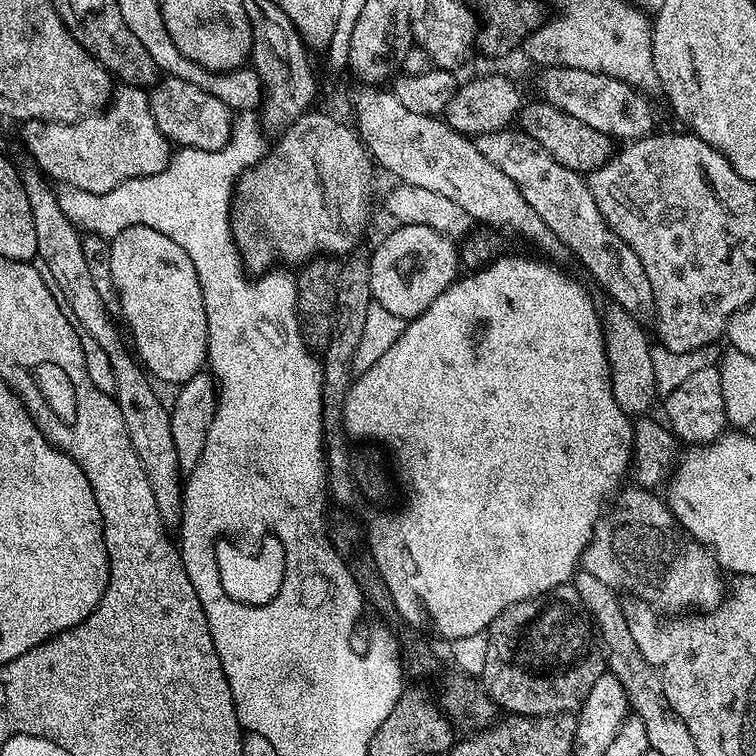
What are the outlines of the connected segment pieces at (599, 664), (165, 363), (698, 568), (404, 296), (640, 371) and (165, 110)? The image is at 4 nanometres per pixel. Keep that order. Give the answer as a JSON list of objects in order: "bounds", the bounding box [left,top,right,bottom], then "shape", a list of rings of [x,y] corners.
[{"bounds":[482,583,606,716],"shape":[[[571,583],[559,584],[558,587],[550,589],[549,592],[543,592],[540,596],[526,598],[522,602],[514,602],[514,606],[502,610],[502,614],[498,614],[498,618],[494,618],[494,622],[486,631],[489,645],[486,649],[485,668],[482,675],[484,691],[492,697],[493,704],[499,706],[508,714],[518,716],[559,716],[571,713],[573,710],[579,709],[580,705],[584,703],[586,694],[590,694],[590,686],[594,686],[594,682],[598,682],[598,678],[606,670],[606,657],[604,655],[604,646],[600,642],[600,633],[597,632],[596,625],[592,622],[592,615],[586,610],[578,590]]]},{"bounds":[108,224,208,386],"shape":[[[141,224],[111,237],[108,257],[121,300],[122,320],[132,331],[131,343],[139,363],[157,381],[165,380],[173,386],[185,384],[201,372],[208,358],[206,306],[194,262],[178,242],[170,242],[166,234]]]},{"bounds":[580,486,726,614],"shape":[[[637,486],[627,488],[611,501],[606,515],[593,530],[590,542],[580,556],[583,571],[594,574],[594,578],[606,582],[606,586],[616,589],[617,593],[631,594],[646,601],[661,614],[688,614],[693,610],[708,614],[719,608],[726,599],[726,576],[720,563],[712,555],[712,549],[699,544],[676,521],[676,515],[668,509],[661,497],[659,500],[655,496],[655,491]]]},{"bounds":[368,224,462,322],"shape":[[[400,224],[394,228],[368,260],[370,290],[375,303],[407,322],[422,314],[457,280],[462,265],[457,241],[451,236],[430,226]]]},{"bounds":[602,306,658,414],"shape":[[[617,306],[610,308],[612,309],[609,312],[603,313],[602,319],[604,345],[608,355],[608,365],[612,371],[614,398],[618,398],[618,406],[622,406],[629,414],[651,413],[652,403],[658,400],[652,361],[653,345],[648,344],[648,336],[644,333],[645,325],[641,321],[634,319],[624,308]]]},{"bounds":[148,75,233,150],"shape":[[[165,75],[148,92],[148,105],[154,114],[156,128],[180,148],[218,150],[232,139],[233,109],[214,98],[214,94],[194,86],[194,82],[182,82],[182,78]]]}]

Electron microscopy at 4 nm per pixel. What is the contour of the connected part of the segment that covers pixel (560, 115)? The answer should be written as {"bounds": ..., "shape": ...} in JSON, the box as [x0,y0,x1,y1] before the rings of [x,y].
{"bounds":[518,98,614,174],"shape":[[[536,98],[533,104],[525,103],[521,107],[518,128],[530,138],[534,138],[538,146],[545,148],[555,160],[562,162],[563,166],[581,174],[587,174],[593,172],[595,168],[602,167],[614,155],[613,137],[586,126],[586,122],[578,122],[578,118],[558,110],[553,104],[545,102],[543,98]]]}

